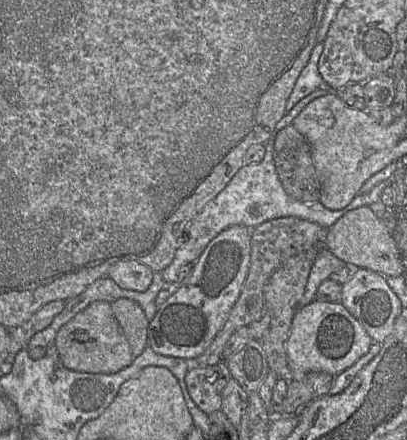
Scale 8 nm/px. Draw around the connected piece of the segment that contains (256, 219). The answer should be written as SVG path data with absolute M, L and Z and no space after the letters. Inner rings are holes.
M274 134L265 143L265 156L261 162L241 167L227 186L213 200L207 203L193 218L190 218L189 222L185 220L179 236L183 238L183 241L176 250L172 263L161 272L166 284L176 284L176 277L180 267L187 264L194 265L209 242L231 226L241 225L253 229L272 219L297 217L329 229L345 213L380 201L382 191L390 185L390 180L380 182L367 194L355 196L351 203L341 210L329 210L319 200L312 203L302 203L289 196L283 189L274 164L273 148ZM185 235L187 235L187 240L184 240Z

